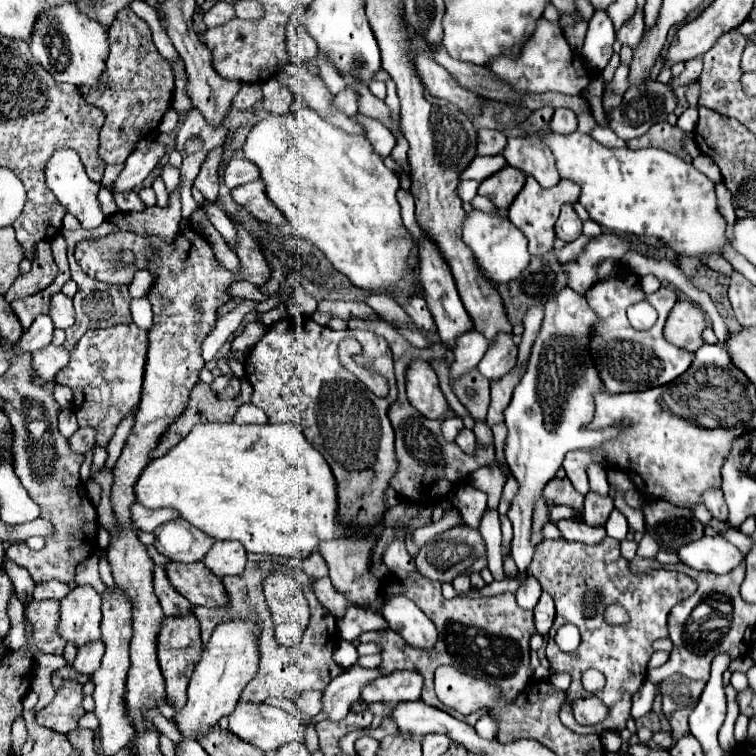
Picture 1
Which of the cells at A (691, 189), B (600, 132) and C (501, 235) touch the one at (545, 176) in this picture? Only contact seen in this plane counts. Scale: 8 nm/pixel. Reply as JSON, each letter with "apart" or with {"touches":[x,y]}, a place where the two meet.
{"A":{"touches":[553,155]},"B":"apart","C":"apart"}

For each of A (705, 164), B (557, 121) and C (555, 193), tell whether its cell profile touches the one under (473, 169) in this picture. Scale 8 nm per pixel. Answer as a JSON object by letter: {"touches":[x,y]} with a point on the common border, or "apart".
{"A":"apart","B":"apart","C":"apart"}

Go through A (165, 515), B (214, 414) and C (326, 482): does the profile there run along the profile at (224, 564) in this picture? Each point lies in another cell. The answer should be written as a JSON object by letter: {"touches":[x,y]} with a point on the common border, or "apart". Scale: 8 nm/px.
{"A":"apart","B":"apart","C":{"touches":[234,539]}}

